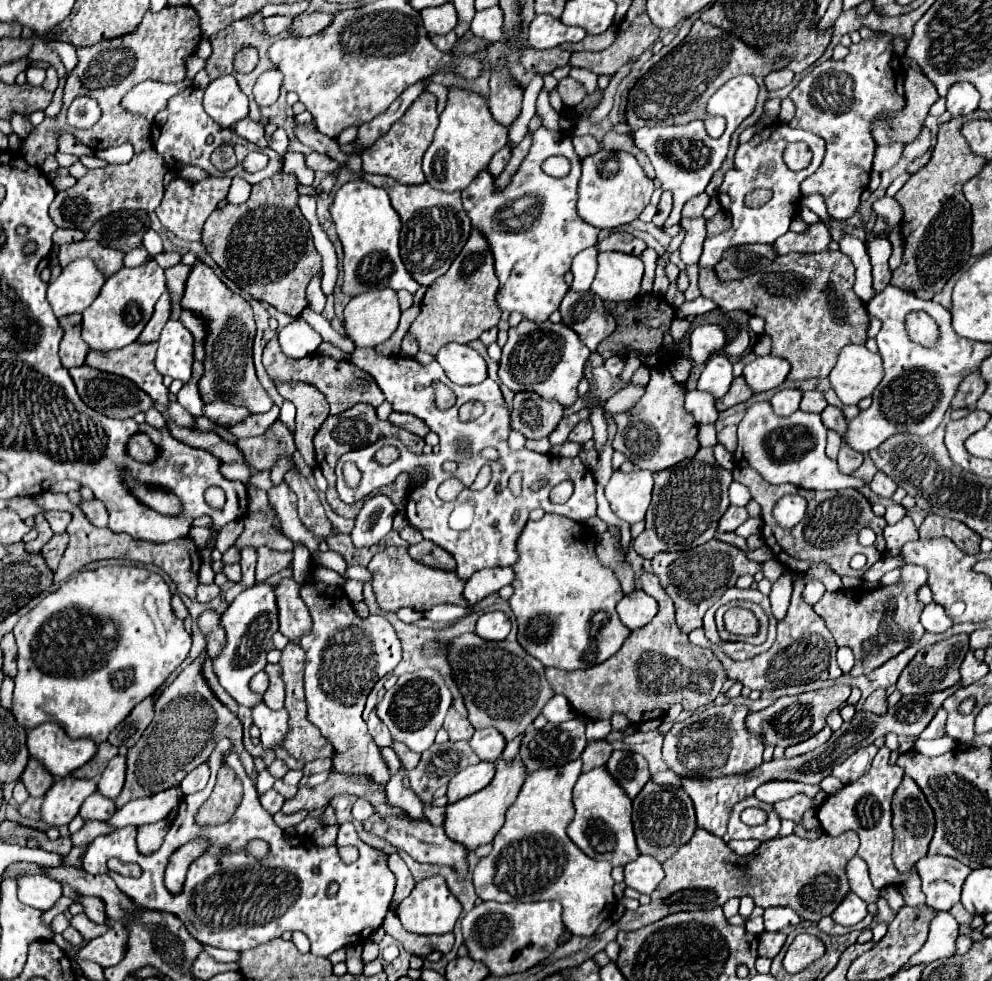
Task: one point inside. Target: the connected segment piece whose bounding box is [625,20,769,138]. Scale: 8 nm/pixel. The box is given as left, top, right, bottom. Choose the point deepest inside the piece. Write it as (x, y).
(675, 91)

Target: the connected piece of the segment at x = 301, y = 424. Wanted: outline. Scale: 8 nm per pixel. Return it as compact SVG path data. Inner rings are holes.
M285 382L277 384L277 392L291 400L297 408L297 424L295 424L295 444L301 452L307 466L315 468L315 450L313 436L319 426L329 416L329 402L313 384L307 382Z

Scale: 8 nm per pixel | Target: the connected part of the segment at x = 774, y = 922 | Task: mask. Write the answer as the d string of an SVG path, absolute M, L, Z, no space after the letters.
M771 906L771 908L765 910L765 930L767 932L783 930L785 926L797 926L799 922L801 922L799 916L791 908Z

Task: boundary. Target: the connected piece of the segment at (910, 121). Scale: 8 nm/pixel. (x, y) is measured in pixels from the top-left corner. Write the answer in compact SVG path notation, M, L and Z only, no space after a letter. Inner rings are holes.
M909 68L905 74L907 104L901 112L897 112L897 116L893 116L893 120L889 120L889 128L895 128L893 134L883 124L877 124L877 128L873 128L873 136L877 136L877 144L883 146L893 142L903 142L903 144L913 142L923 126L923 120L931 104L935 104L937 98L939 94L933 82L929 82L927 76L923 76L923 72L919 72L917 68Z

